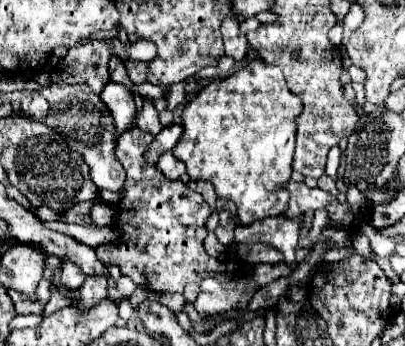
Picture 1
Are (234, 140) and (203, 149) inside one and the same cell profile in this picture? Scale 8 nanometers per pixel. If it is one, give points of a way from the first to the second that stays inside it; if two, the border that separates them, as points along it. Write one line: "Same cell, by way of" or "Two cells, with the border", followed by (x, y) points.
Same cell, by way of (220, 142)

